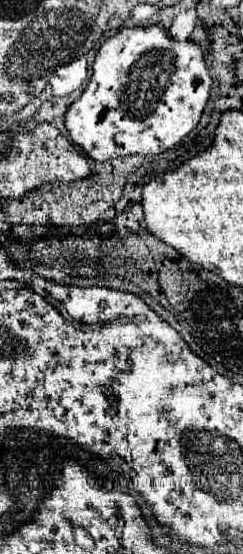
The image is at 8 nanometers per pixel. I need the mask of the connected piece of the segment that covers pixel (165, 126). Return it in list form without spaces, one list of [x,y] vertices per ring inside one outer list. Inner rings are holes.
[[[158,23],[146,25],[146,27],[122,27],[122,29],[118,29],[116,35],[106,39],[106,43],[98,49],[88,87],[84,89],[80,99],[76,99],[68,107],[66,127],[70,131],[72,141],[94,161],[108,161],[108,159],[114,159],[114,157],[120,157],[120,155],[158,155],[158,153],[164,153],[166,149],[178,145],[198,125],[198,121],[200,121],[200,117],[204,113],[204,107],[206,107],[206,103],[210,99],[210,87],[212,87],[212,77],[210,77],[206,61],[204,61],[204,51],[202,51],[202,47],[198,43],[194,43],[194,41],[174,41],[168,35],[168,29],[164,29]]]

